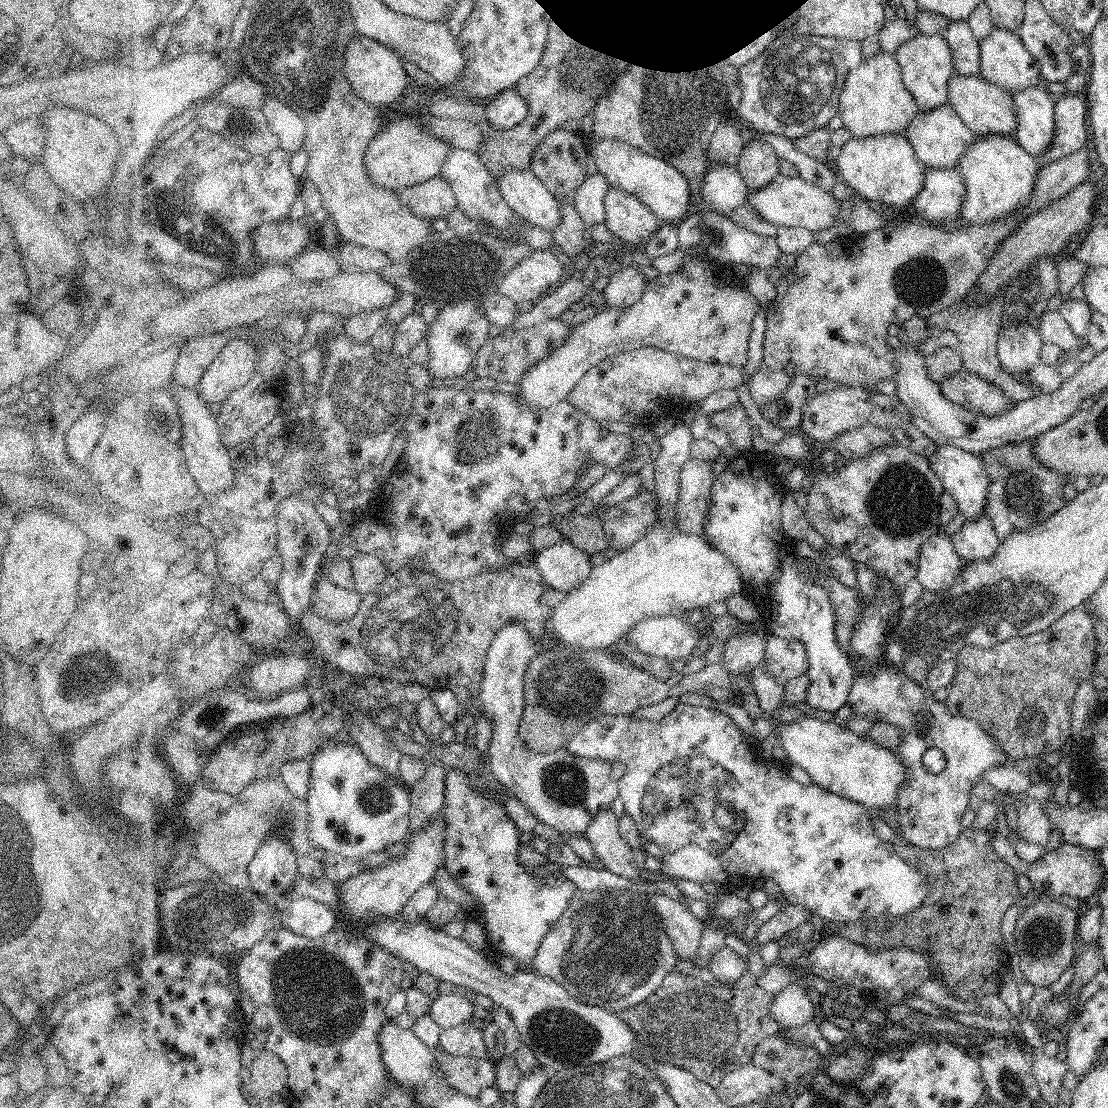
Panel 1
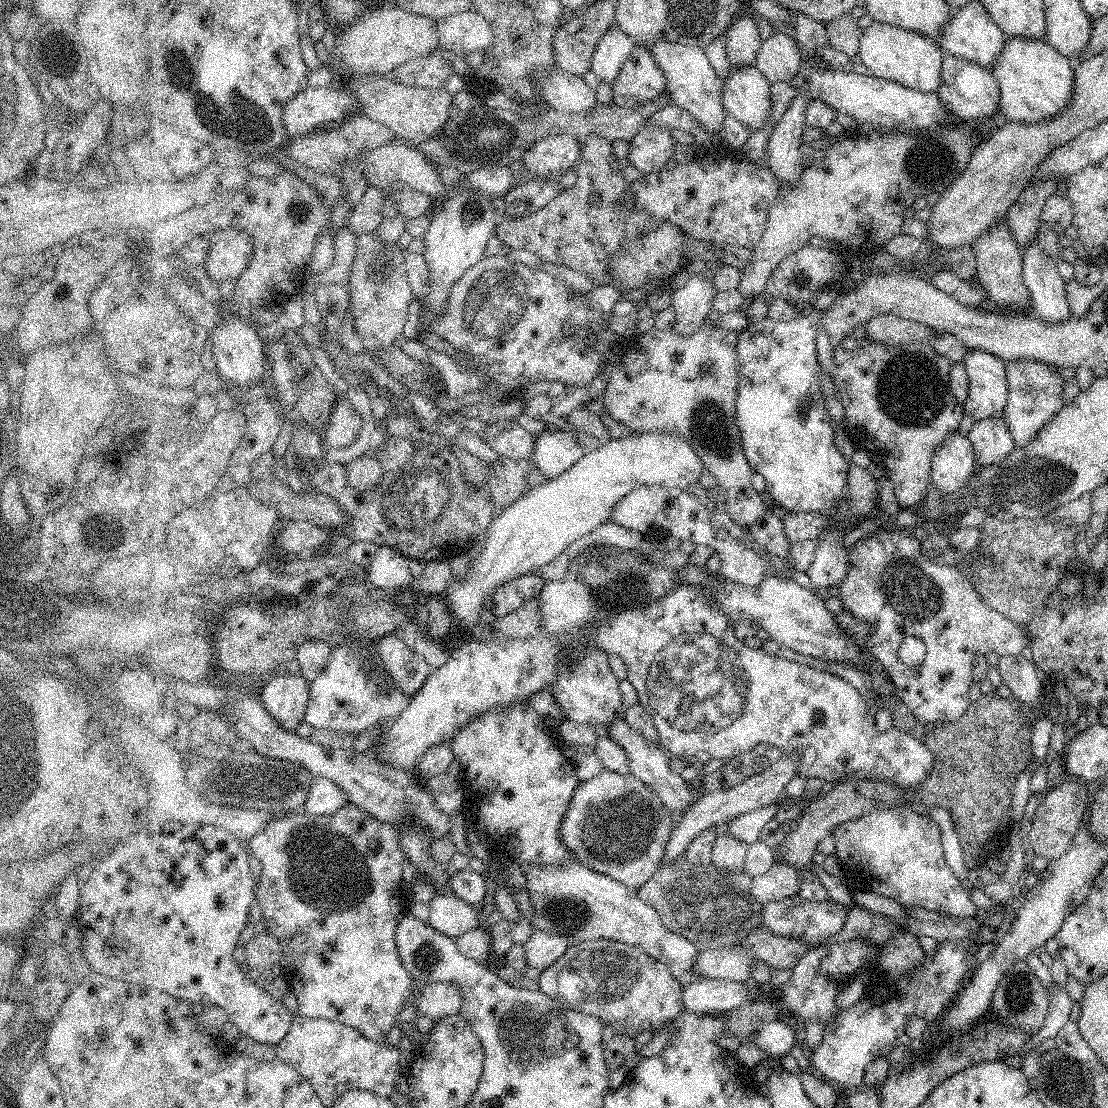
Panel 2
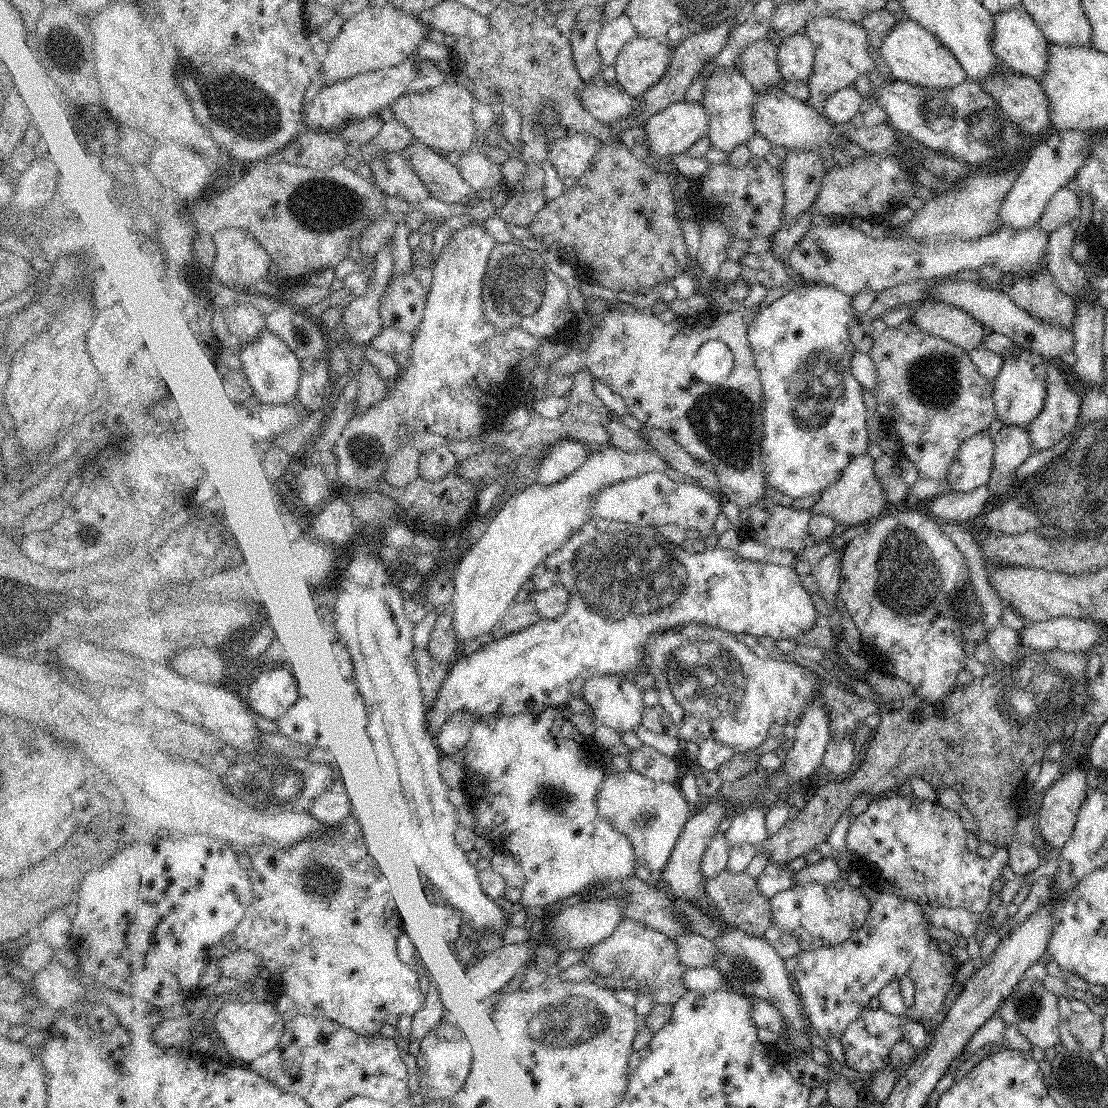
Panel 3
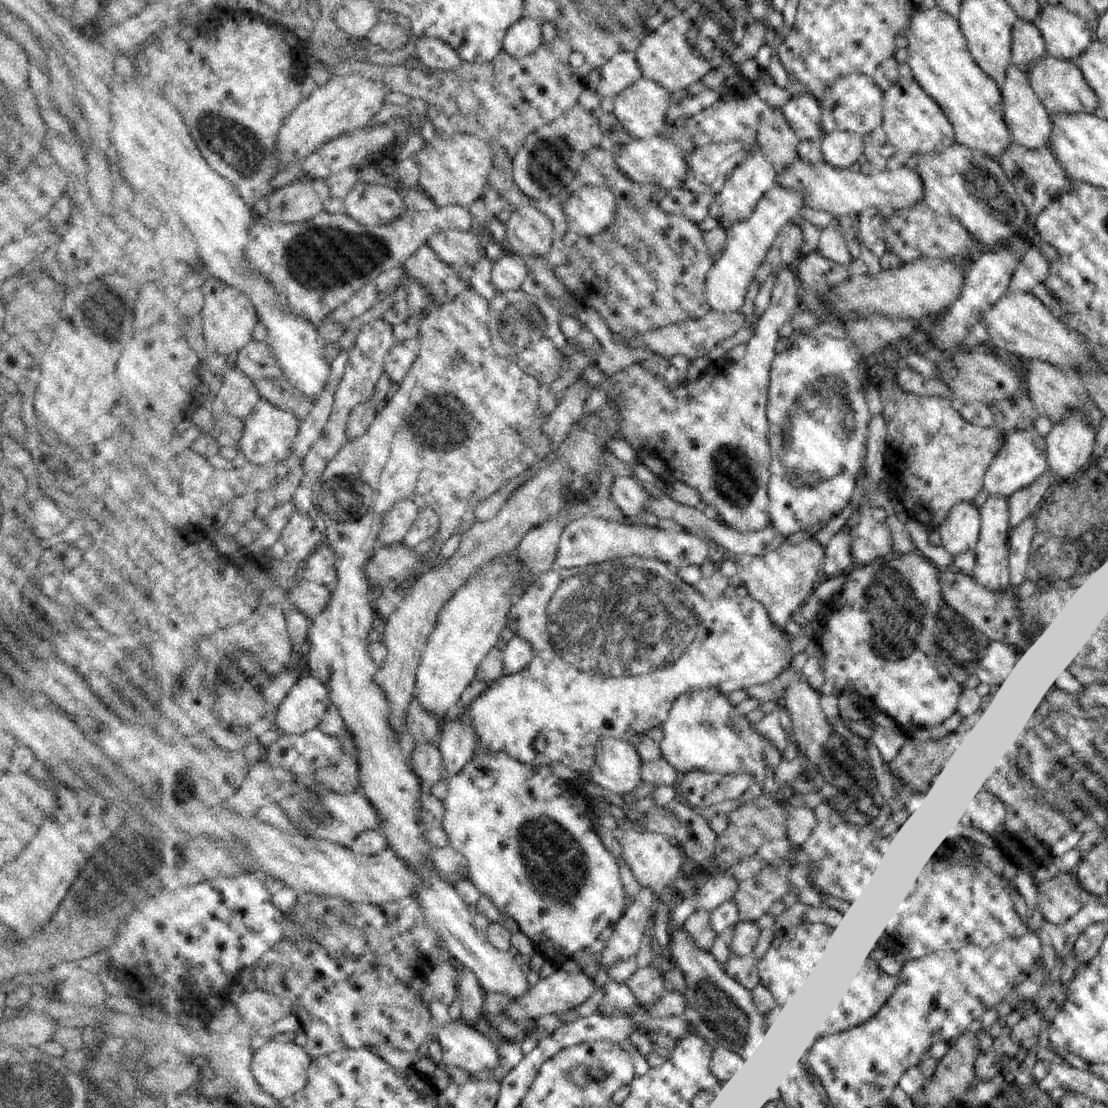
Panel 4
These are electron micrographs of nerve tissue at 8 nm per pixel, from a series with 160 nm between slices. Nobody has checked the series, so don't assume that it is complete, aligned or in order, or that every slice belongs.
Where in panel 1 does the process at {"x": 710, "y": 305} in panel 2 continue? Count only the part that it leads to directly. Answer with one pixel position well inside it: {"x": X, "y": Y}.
{"x": 668, "y": 573}

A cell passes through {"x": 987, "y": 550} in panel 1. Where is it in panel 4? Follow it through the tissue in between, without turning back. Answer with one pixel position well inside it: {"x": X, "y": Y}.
{"x": 992, "y": 569}

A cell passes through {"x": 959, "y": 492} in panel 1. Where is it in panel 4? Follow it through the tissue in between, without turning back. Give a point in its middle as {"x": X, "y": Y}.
{"x": 1024, "y": 457}

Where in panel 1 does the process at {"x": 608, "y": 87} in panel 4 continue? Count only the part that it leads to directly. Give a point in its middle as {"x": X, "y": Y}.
{"x": 591, "y": 198}

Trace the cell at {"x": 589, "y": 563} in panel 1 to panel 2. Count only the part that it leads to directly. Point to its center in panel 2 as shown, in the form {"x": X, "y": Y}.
{"x": 558, "y": 451}

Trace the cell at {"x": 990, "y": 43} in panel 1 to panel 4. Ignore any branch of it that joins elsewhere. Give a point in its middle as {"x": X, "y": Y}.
{"x": 1068, "y": 35}

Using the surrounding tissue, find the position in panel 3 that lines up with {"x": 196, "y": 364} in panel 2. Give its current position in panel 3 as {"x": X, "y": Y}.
{"x": 216, "y": 354}

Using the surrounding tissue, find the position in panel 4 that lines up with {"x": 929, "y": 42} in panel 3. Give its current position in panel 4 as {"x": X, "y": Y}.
{"x": 918, "y": 91}

